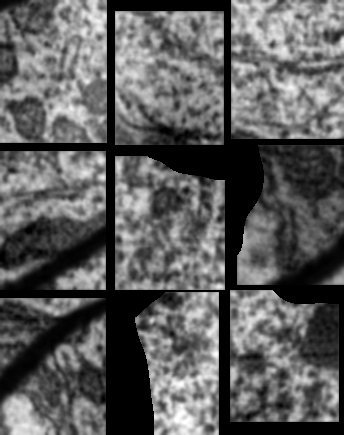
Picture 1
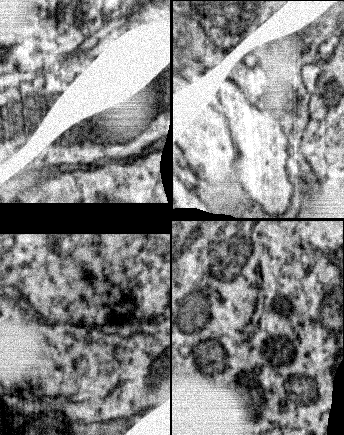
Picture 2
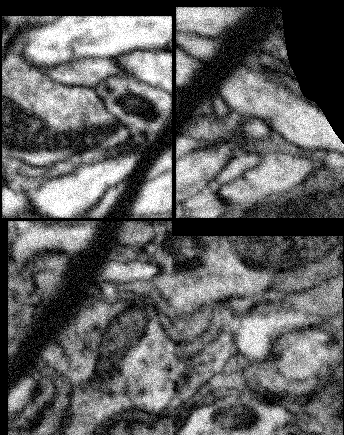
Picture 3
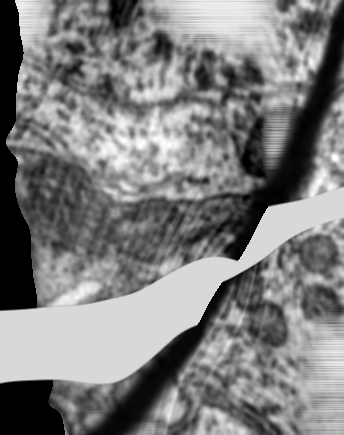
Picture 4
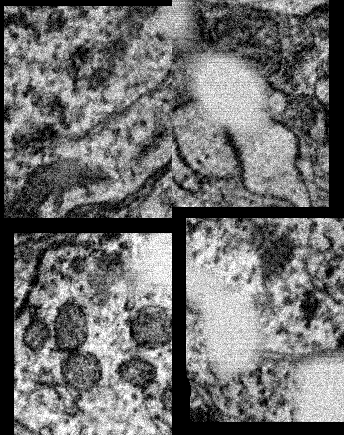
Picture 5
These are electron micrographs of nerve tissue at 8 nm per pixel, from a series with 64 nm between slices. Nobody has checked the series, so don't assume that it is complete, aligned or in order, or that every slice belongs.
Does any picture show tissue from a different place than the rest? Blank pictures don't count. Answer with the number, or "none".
3

